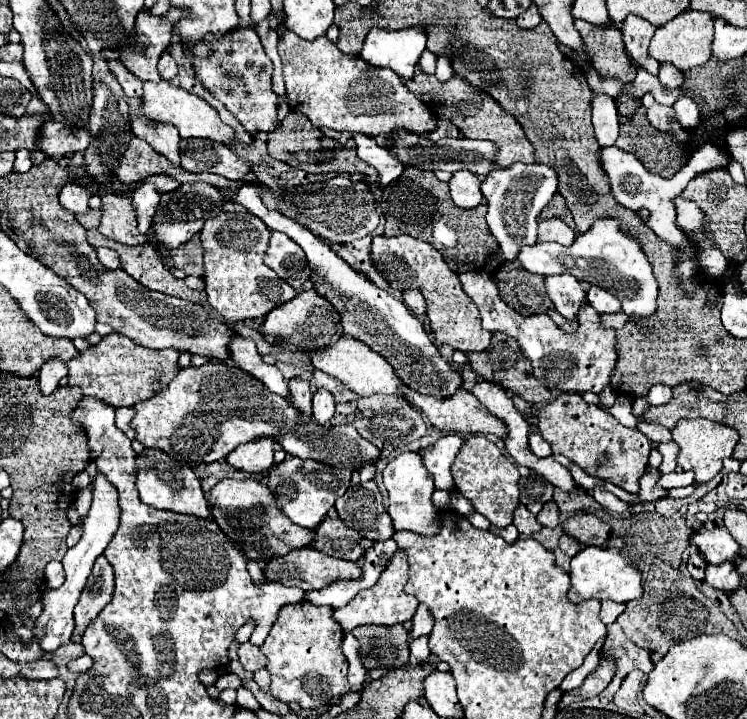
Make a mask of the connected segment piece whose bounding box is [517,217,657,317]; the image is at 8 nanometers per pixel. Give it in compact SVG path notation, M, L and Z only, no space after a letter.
M603 217L595 221L589 229L589 233L579 233L573 241L573 245L563 247L559 243L535 243L525 245L519 249L517 255L519 263L529 273L539 275L563 275L569 273L577 277L579 281L601 285L601 289L607 289L611 295L615 295L621 305L623 313L629 317L651 317L657 309L657 281L653 277L651 263L647 261L639 239L631 233L621 229L621 221L615 217Z

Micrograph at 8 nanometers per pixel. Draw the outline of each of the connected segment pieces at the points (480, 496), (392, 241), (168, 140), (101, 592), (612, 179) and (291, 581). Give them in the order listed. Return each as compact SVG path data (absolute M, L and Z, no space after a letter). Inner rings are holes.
M471 437L463 443L451 465L455 487L473 503L475 511L489 519L493 527L505 527L513 521L513 509L519 505L519 471L497 445L485 437Z
M379 235L371 241L371 259L375 269L383 275L383 279L395 289L395 291L407 291L407 289L419 289L427 303L427 317L431 321L433 335L439 343L451 345L459 351L483 351L489 341L491 333L483 331L479 311L473 305L473 301L463 293L457 275L447 267L443 257L431 247L429 243L409 237L409 235L397 235L387 237Z
M137 115L131 121L131 129L133 129L135 137L147 141L157 153L167 157L167 161L171 161L171 165L181 167L181 159L179 159L181 137L173 125L159 125L159 123L147 121L141 115Z
M99 555L95 559L87 585L83 587L79 603L75 605L75 633L73 633L75 643L81 641L83 629L111 599L113 599L113 567L105 559L105 555Z
M703 145L699 151L695 151L691 155L691 159L675 173L675 177L671 179L663 179L663 177L655 177L651 175L643 163L631 155L631 153L625 153L617 147L605 147L601 149L601 165L603 169L607 171L609 175L609 183L611 183L611 191L615 195L615 199L627 207L627 209L633 209L633 211L639 211L639 209L647 209L649 211L649 219L645 221L645 225L655 231L655 235L661 239L661 241L667 241L675 253L679 253L679 261L677 261L677 267L675 267L675 277L677 277L677 285L683 289L683 293L695 293L695 273L697 273L697 267L699 267L699 261L695 261L695 251L689 237L675 225L675 205L673 205L673 199L687 187L687 183L701 175L701 173L707 173L707 171L713 171L717 167L725 167L729 163L729 157L725 153L721 153L717 147L713 145Z
M313 547L293 549L291 553L287 553L283 557L269 559L265 563L265 567L263 567L263 573L265 573L265 579L267 581L279 581L279 583L283 583L287 587L299 587L303 591L321 589L323 585L327 585L327 581L335 581L335 579L357 579L357 577L361 577L357 563L323 555L323 553L315 551ZM285 575L289 575L289 577L285 579Z

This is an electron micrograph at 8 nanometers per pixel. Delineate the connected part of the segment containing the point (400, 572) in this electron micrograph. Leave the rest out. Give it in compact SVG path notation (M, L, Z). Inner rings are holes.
M397 551L393 555L393 559L389 561L387 569L381 573L375 587L359 591L349 605L345 605L343 609L334 610L333 618L343 627L343 631L349 633L351 629L355 629L359 625L369 625L369 623L373 623L373 625L395 625L413 619L415 609L417 609L419 603L417 603L415 597L403 593L403 587L407 583L407 569L409 567L407 567L405 555L401 551Z

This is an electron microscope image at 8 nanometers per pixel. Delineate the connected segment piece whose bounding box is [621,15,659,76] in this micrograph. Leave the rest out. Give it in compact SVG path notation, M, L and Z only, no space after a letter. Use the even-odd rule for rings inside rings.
M629 15L621 25L621 33L623 33L623 41L625 41L625 47L627 47L633 63L637 63L639 67L643 67L652 75L657 76L659 63L647 51L649 41L655 33L655 27L651 27L649 21L645 21L637 15Z

